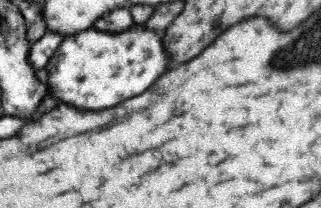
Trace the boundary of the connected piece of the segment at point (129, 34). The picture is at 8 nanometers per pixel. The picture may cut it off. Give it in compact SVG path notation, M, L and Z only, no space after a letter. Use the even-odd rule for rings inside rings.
M144 25L132 26L120 34L88 28L74 36L65 36L58 51L50 58L45 68L48 71L48 86L64 104L72 104L88 110L112 108L122 100L128 100L146 92L168 70L168 54L164 50L162 40L163 34L158 34L154 29L148 29Z

